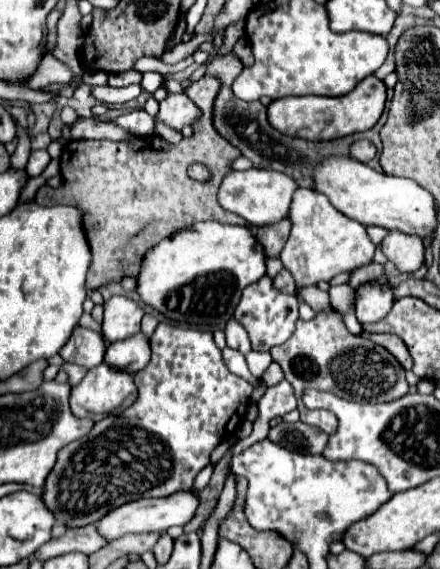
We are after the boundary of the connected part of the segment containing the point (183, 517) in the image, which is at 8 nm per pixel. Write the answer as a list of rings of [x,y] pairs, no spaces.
[[[178,491],[164,499],[138,499],[132,503],[124,503],[122,507],[116,507],[116,511],[112,511],[110,515],[104,515],[104,519],[94,525],[96,531],[100,531],[100,535],[104,535],[104,539],[108,539],[110,543],[128,533],[162,533],[172,525],[186,525],[192,519],[196,507],[198,495],[194,495],[192,491]]]

